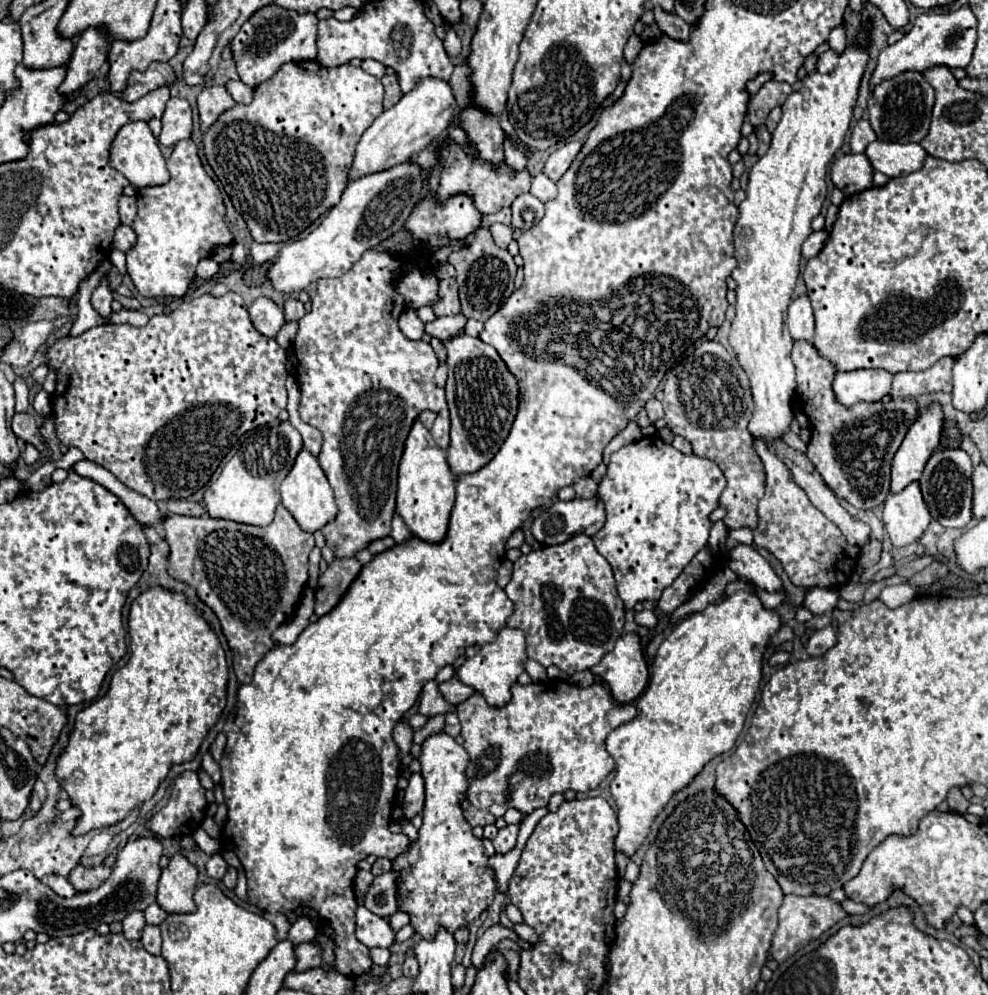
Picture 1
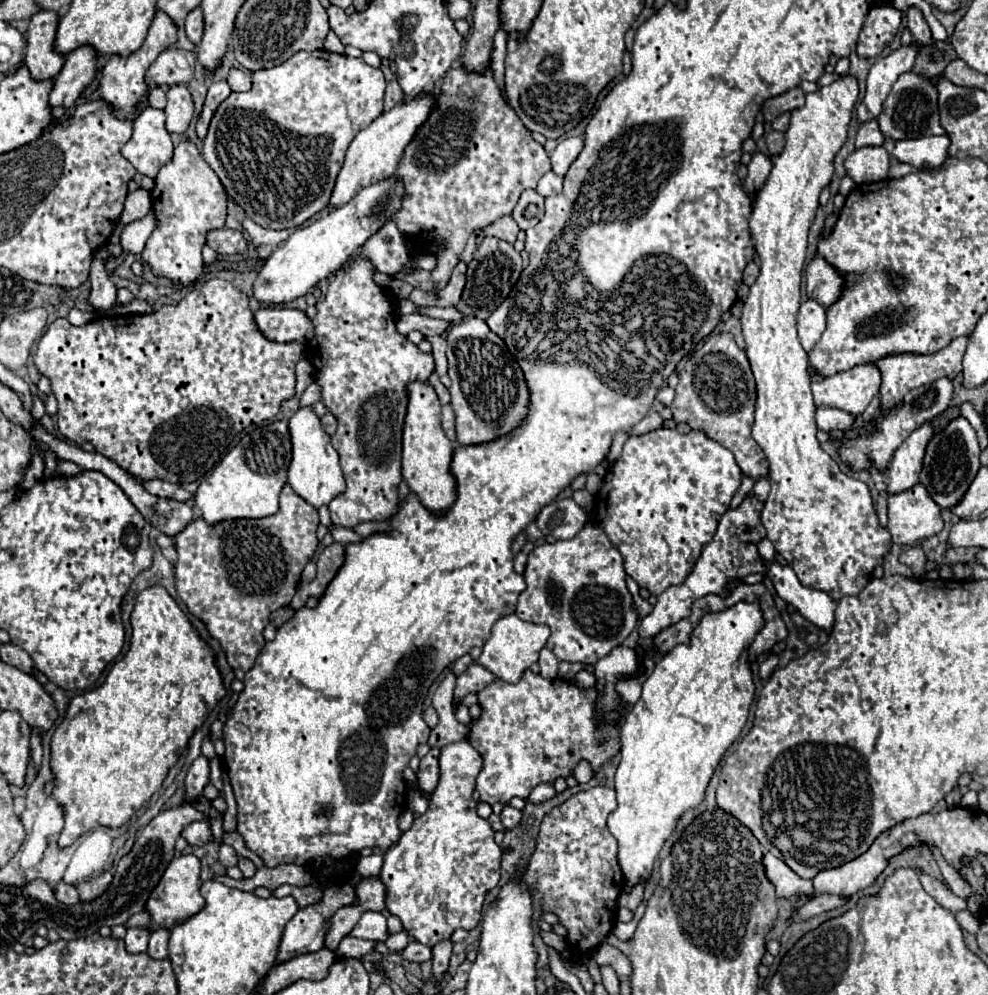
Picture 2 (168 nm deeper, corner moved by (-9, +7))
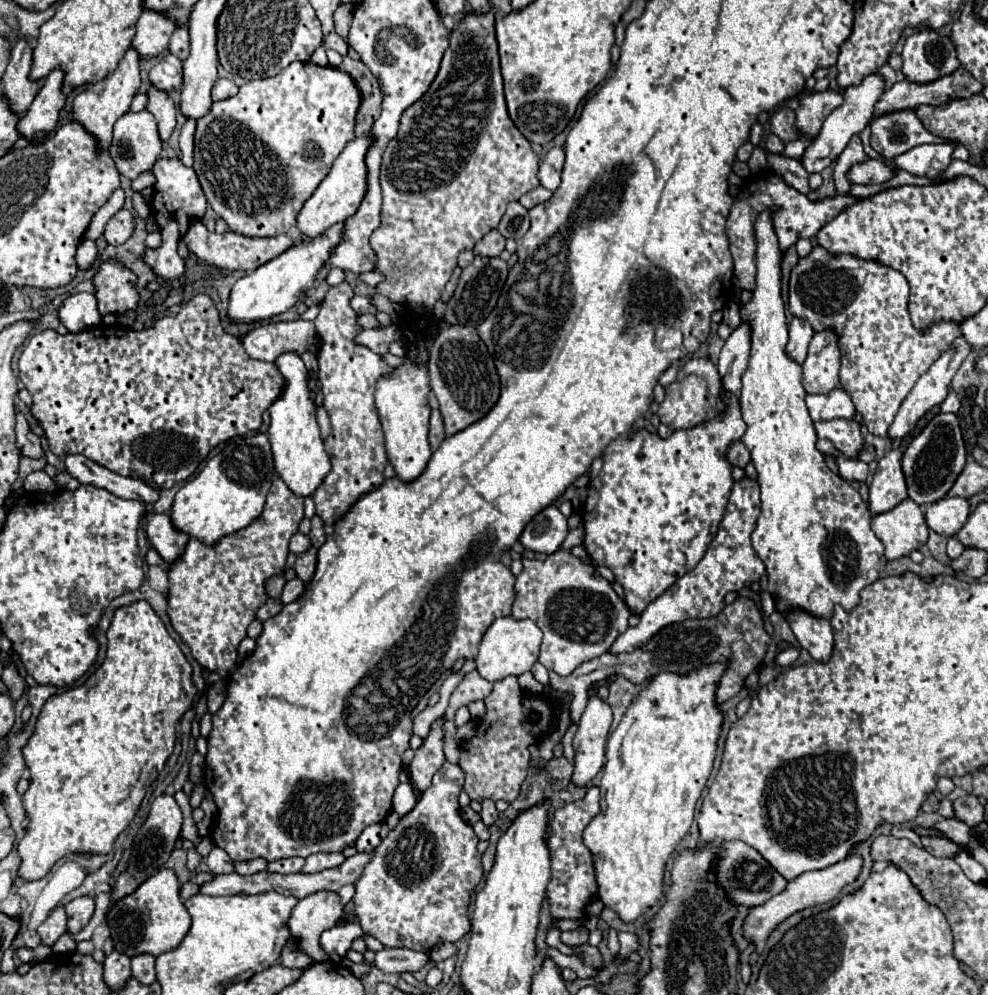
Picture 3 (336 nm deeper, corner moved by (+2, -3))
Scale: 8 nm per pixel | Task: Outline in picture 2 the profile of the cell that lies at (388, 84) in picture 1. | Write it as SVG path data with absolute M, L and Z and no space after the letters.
M383 60L381 64L381 70L385 74L385 80L387 80L387 92L385 92L385 110L391 110L395 104L399 104L403 100L403 90L395 78L395 74L391 72L389 68L389 62Z

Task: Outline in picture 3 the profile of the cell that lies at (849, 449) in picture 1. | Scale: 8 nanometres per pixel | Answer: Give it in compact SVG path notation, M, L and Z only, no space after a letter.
M960 336L960 340L956 340L956 344L952 344L952 348L948 348L948 352L944 352L944 354L932 364L932 368L928 368L928 372L926 372L924 376L920 376L920 380L916 382L916 386L912 388L912 392L908 394L908 398L902 402L902 406L900 406L900 410L898 410L896 418L894 418L894 422L892 422L892 426L890 426L890 438L892 438L894 442L900 442L900 440L914 428L914 424L916 424L932 406L940 404L940 402L946 398L948 386L950 386L950 382L952 382L952 376L956 374L958 366L964 362L964 358L968 356L968 352L970 352L970 348L968 348L968 344L964 344L964 336Z

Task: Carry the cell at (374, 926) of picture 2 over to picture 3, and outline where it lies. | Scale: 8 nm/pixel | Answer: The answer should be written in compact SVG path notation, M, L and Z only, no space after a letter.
M348 922L348 924L336 924L328 930L322 932L320 936L320 948L324 948L326 954L338 954L344 956L350 950L350 944L354 938L364 936L362 928L358 922Z

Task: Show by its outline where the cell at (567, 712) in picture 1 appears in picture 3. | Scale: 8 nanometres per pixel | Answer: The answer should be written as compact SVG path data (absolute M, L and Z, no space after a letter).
M516 676L494 682L492 694L484 700L486 716L480 720L476 736L460 748L460 768L466 774L464 790L472 800L506 800L514 802L520 794L520 784L526 778L528 768L528 744L536 744L544 732L548 732L554 710L534 696L526 696Z

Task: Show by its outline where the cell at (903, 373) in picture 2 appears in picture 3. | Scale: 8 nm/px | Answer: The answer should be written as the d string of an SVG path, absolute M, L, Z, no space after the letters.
M814 246L812 252L806 258L800 258L800 262L792 268L788 288L788 310L792 312L792 316L808 320L814 332L836 332L838 348L842 354L840 388L850 394L856 410L862 414L864 426L876 436L888 436L888 428L900 404L914 388L916 380L952 344L952 340L960 336L960 322L940 320L928 324L926 328L914 328L908 312L910 286L902 272L896 272L894 268L888 268L880 262L866 262L848 254L832 256L820 246Z

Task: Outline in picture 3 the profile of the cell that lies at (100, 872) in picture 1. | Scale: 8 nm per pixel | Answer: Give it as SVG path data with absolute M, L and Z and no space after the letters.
M90 896L76 898L64 906L66 916L68 916L68 932L78 934L92 918L94 914L94 900Z

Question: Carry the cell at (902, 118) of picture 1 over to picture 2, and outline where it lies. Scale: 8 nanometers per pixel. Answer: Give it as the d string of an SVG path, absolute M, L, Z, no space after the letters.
M905 72L899 76L899 80L893 84L889 96L883 102L883 110L879 114L879 128L885 134L885 138L893 140L905 140L905 138L921 138L921 136L937 136L945 134L945 130L939 124L939 110L937 110L937 88L935 84L917 72Z

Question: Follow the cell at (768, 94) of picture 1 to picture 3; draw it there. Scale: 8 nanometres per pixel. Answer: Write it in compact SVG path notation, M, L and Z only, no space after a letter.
M784 106L784 108L780 108L780 110L776 110L776 112L772 114L770 128L772 128L772 132L774 132L784 144L788 144L788 142L792 142L792 140L796 140L796 138L800 136L800 132L796 130L794 122L796 122L794 112Z

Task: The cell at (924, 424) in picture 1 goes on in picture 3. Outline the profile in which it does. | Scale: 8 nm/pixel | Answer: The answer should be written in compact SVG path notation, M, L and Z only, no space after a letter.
M894 448L886 456L878 460L878 470L870 484L870 500L868 508L872 514L888 512L888 508L894 508L900 504L900 500L906 500L906 482L902 474L902 450Z

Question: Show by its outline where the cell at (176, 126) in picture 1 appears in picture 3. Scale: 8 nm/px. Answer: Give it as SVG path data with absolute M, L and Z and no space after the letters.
M156 86L148 88L148 102L146 110L150 110L158 122L158 132L162 140L168 140L174 126L176 126L176 104L174 100Z

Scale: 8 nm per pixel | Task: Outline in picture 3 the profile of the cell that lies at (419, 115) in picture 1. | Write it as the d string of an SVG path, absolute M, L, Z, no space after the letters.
M368 136L352 140L344 148L344 152L336 158L334 166L330 168L328 176L320 182L316 192L304 202L302 210L296 216L296 226L304 236L308 236L308 238L322 236L332 224L338 224L338 222L350 218L352 214L356 214L356 210L366 194L366 164L364 164L366 150L368 150Z

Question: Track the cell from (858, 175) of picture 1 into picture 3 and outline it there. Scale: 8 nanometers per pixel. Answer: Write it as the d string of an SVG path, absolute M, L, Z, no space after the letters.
M872 158L852 166L848 172L848 180L852 184L882 184L882 182L888 182L892 176L894 176L892 166Z

